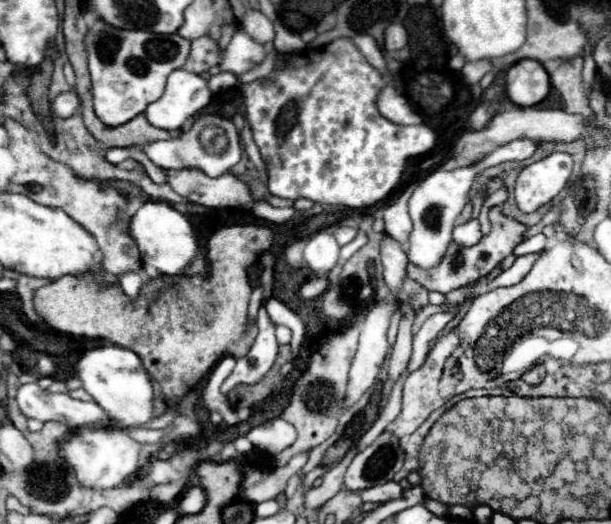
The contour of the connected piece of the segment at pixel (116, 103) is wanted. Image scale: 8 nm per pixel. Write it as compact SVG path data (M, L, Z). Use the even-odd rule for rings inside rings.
M100 17L90 23L84 43L92 77L94 111L106 127L116 127L134 119L148 107L148 103L156 101L164 93L166 77L186 63L192 45L192 41L180 37L178 33L158 35L146 29L116 29Z

